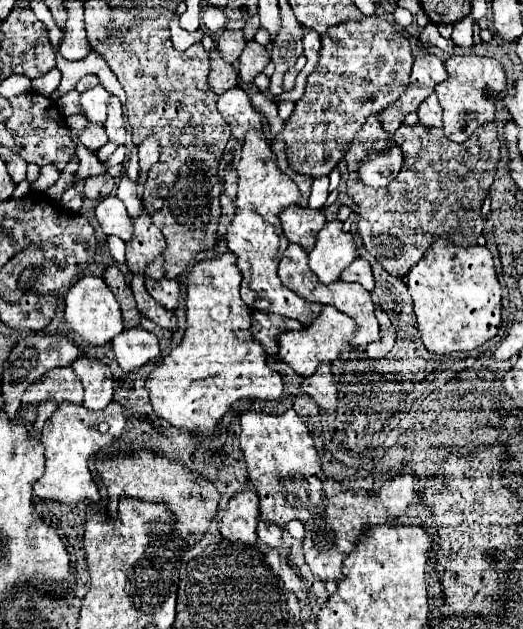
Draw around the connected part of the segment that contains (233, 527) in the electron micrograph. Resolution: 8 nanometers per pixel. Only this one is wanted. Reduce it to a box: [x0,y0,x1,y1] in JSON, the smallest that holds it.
[218,489,258,545]

